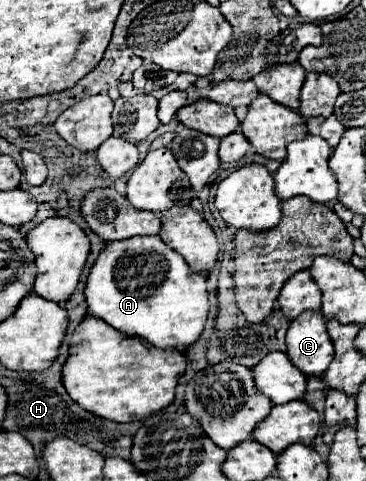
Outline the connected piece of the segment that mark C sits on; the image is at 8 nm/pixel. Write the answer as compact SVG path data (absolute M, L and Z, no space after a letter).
M308 310L290 322L286 346L290 362L306 376L322 376L334 356L334 348L326 332L326 320L320 312Z

